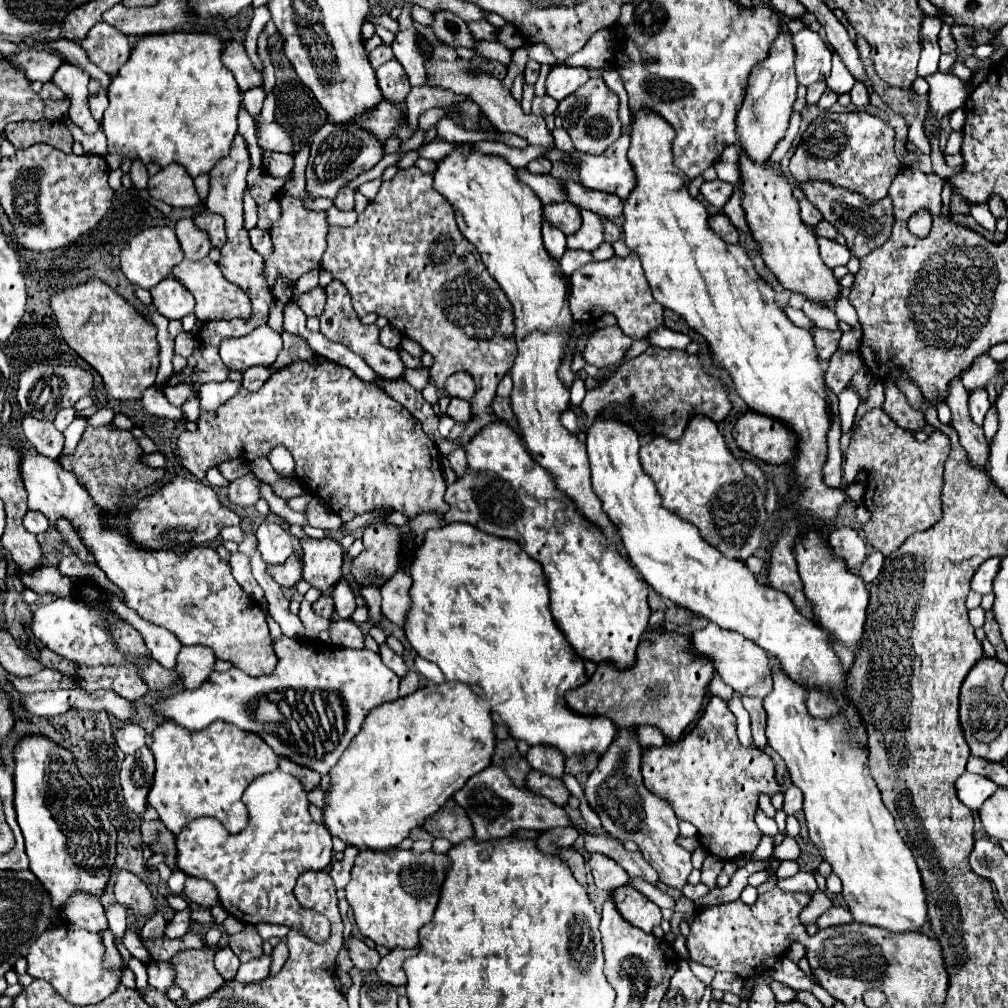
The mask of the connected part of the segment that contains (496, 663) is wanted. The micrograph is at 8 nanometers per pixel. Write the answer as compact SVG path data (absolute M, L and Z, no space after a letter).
M451 523L445 525L441 529L431 529L425 533L423 539L423 549L419 549L419 557L415 557L411 569L409 569L411 577L413 577L413 585L411 585L411 613L407 615L407 625L405 625L405 635L409 639L409 643L413 645L413 649L427 661L435 663L445 679L449 683L465 683L465 685L479 685L491 707L501 715L503 723L509 727L509 733L513 735L513 739L517 741L527 741L531 747L533 745L547 745L547 747L555 747L563 757L573 757L573 755L589 755L589 753L597 753L603 755L607 751L607 747L611 745L617 727L611 719L607 717L585 717L581 713L575 713L573 709L569 709L567 701L565 701L565 693L573 687L579 687L587 681L585 675L585 661L573 651L573 647L569 645L569 641L565 639L563 631L557 627L555 619L551 617L551 609L549 609L549 585L547 585L547 577L543 573L543 565L539 565L539 561L535 561L533 557L529 557L515 541L511 539L499 539L495 535L487 535L467 523Z

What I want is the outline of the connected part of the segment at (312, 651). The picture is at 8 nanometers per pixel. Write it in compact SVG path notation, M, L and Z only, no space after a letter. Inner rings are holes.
M281 635L273 641L273 651L279 659L271 675L251 677L239 669L211 673L199 689L171 695L153 705L153 709L191 731L205 729L213 721L223 719L243 731L261 735L277 755L325 775L359 733L365 715L373 707L399 697L401 679L369 649L343 649L321 641L315 643L315 639L303 641ZM275 691L287 693L287 701L291 701L289 717L279 711L275 701L267 699Z

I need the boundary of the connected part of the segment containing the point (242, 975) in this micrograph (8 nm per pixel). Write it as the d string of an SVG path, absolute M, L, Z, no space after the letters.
M261 955L257 959L241 963L241 967L239 967L237 975L233 977L233 981L241 983L241 985L263 981L269 975L269 965L271 965L271 957L269 955Z

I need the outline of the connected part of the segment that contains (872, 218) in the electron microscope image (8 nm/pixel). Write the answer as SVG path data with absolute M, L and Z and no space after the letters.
M807 179L803 183L797 183L797 187L809 199L809 201L807 199L799 201L803 223L805 225L817 225L821 221L821 215L823 215L823 219L833 223L835 229L847 239L847 247L853 251L855 257L867 255L875 247L883 245L883 241L887 241L887 237L891 235L891 229L893 229L893 223L895 223L895 215L893 215L893 203L891 203L889 197L879 199L879 201L867 201L867 199L859 197L857 193L853 193L849 189L843 189L843 187L831 185L829 181L819 181L819 179Z

